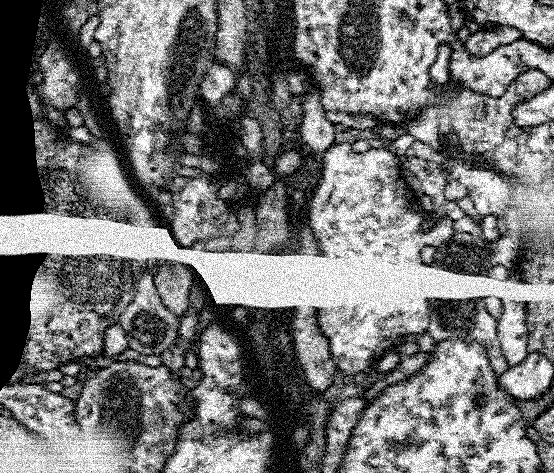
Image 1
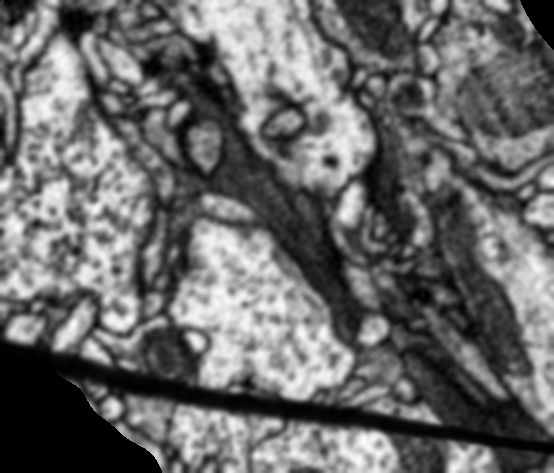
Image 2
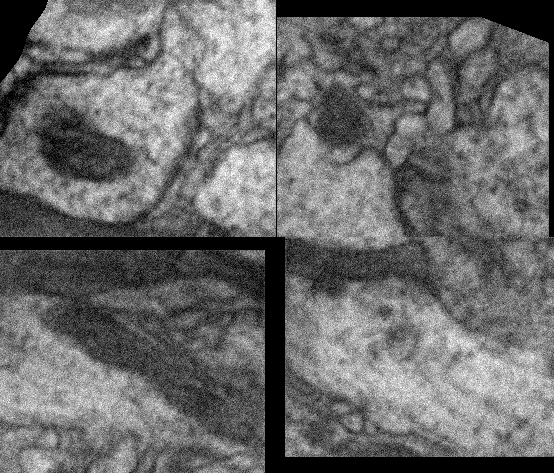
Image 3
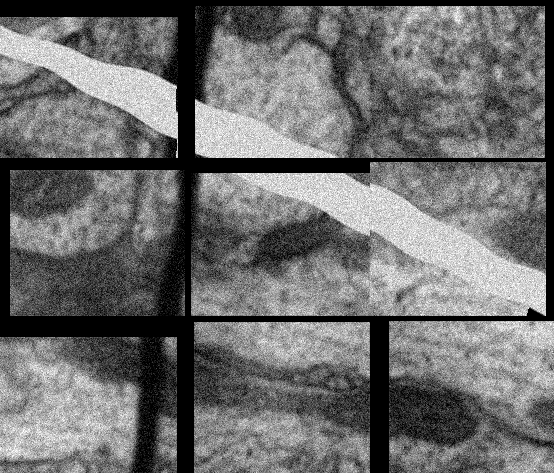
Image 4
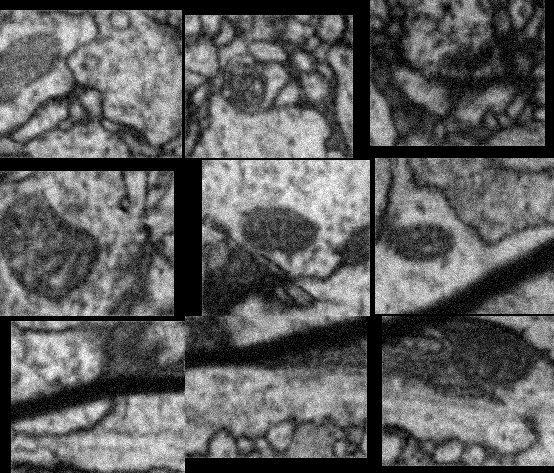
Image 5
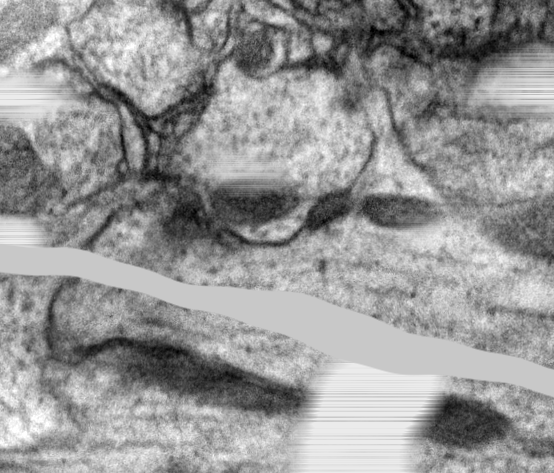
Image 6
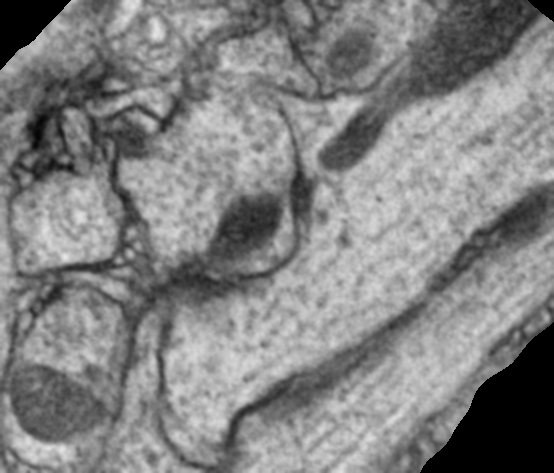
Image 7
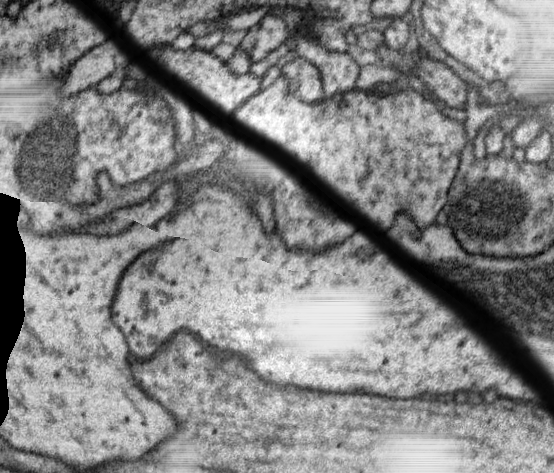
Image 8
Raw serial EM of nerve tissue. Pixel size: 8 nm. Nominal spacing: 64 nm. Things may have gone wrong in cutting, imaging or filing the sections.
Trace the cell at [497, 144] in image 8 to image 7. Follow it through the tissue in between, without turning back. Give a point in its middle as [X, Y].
[293, 12]

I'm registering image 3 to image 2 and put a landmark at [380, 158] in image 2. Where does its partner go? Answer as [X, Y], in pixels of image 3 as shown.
[306, 367]

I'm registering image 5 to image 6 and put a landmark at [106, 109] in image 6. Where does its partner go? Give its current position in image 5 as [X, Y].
[112, 142]

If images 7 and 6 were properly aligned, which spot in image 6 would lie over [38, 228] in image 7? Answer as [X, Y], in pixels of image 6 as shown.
[125, 41]

